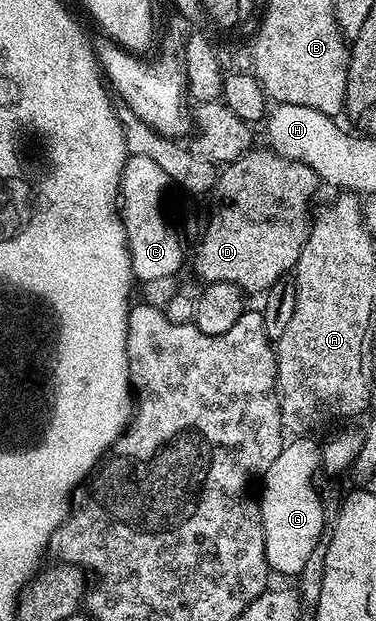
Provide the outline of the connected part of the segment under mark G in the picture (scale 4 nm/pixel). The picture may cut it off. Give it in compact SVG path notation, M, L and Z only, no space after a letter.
M295 437L284 442L277 461L261 476L263 492L257 495L257 502L265 537L265 557L274 574L276 571L279 575L298 577L322 533L325 503L319 500L319 491L315 488L315 465L317 469L321 447L313 440Z

